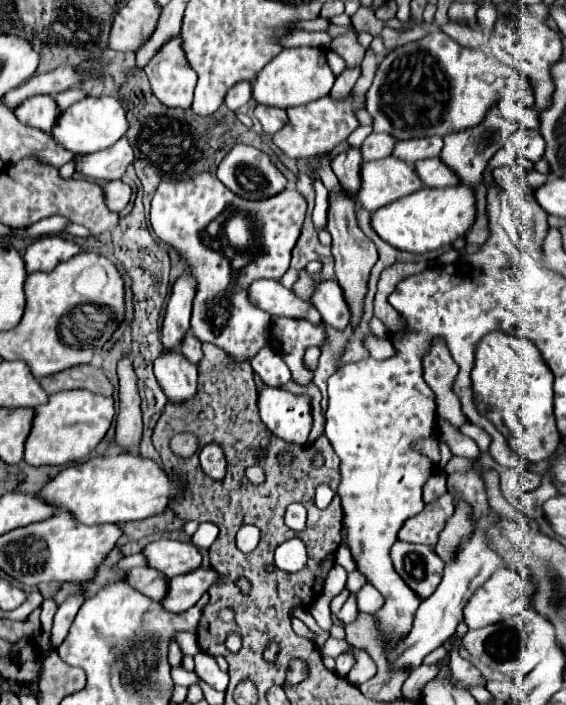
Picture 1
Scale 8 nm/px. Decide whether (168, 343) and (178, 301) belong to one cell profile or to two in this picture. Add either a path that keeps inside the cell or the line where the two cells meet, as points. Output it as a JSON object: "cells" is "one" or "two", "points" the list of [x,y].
{"cells":"one","points":[[172,331]]}

